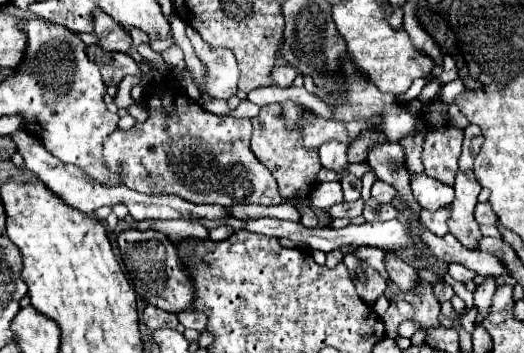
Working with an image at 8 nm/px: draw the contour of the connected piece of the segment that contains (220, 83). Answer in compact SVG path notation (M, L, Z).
M186 28L186 34L194 46L194 52L208 68L208 78L206 78L204 88L214 98L228 100L230 96L234 96L238 92L236 84L240 80L240 72L238 72L234 54L224 48L214 50L214 48L206 46L206 42L198 36L198 32L194 32L194 28Z

